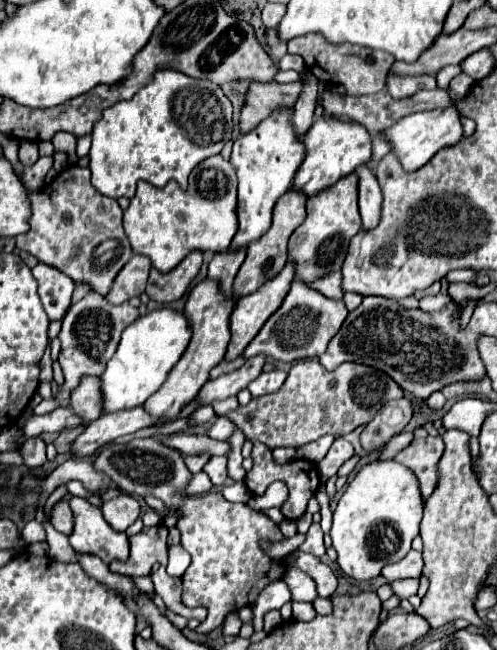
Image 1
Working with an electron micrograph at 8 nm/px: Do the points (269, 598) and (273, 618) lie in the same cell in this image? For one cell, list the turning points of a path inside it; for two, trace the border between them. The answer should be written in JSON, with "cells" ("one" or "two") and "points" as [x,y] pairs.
{"cells":"two","points":[[263,632],[264,615],[267,612],[269,612],[269,610],[280,611]]}

